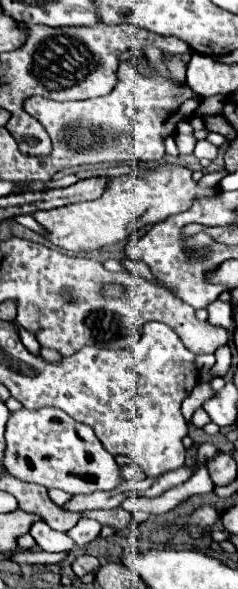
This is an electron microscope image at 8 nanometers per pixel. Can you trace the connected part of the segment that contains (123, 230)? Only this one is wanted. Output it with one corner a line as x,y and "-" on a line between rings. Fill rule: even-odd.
162,159
157,162
137,161
140,167
147,169
143,176
123,174
119,178
109,178
105,192
97,200
33,212
31,216
43,226
45,238
53,246
69,252
91,252
121,242
143,226
157,224
169,216
185,212
197,198
211,198
219,194
217,188
199,188
191,178
193,172
189,168
179,164
163,164

